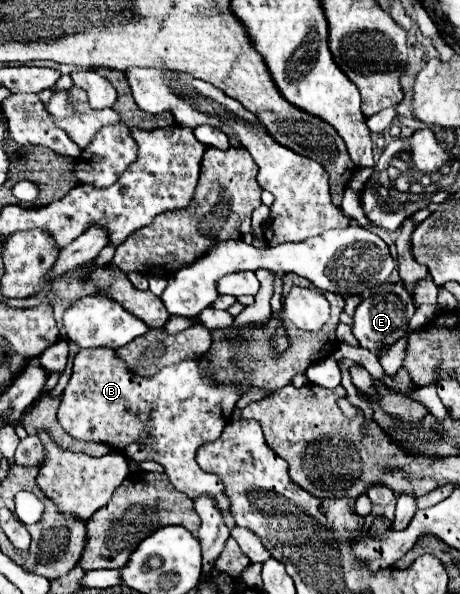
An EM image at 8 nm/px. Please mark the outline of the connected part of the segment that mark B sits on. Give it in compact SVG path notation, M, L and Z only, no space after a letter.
M88 348L80 350L74 358L72 378L62 394L58 420L78 440L108 442L128 458L162 464L172 486L190 500L196 500L200 494L212 496L216 508L224 512L224 524L232 530L236 522L224 496L224 484L214 474L200 470L196 452L202 444L222 434L238 398L240 386L220 384L202 368L200 358L166 366L152 378L140 378L124 368L124 362L114 356L114 350Z

